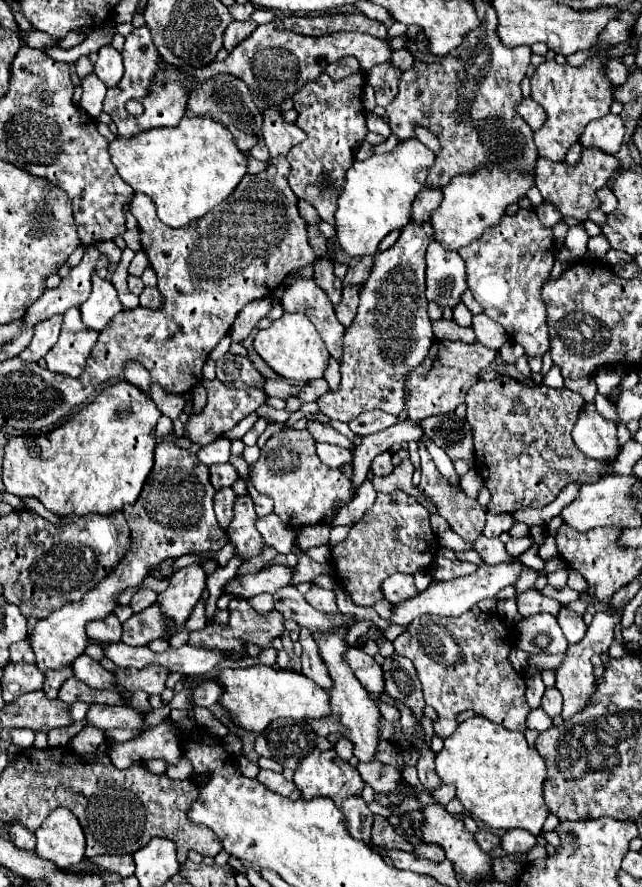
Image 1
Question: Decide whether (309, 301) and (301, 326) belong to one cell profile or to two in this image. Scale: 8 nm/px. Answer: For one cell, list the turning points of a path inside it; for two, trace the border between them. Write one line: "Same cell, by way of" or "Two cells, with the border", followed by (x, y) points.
Two cells, with the border (285, 314), (303, 312), (307, 319), (313, 322), (314, 328), (317, 328), (317, 333), (325, 342), (330, 356)

